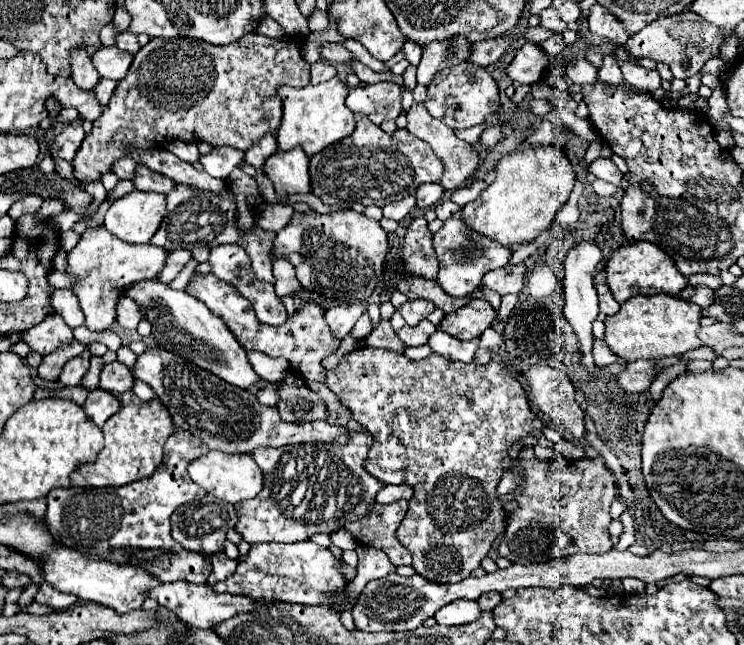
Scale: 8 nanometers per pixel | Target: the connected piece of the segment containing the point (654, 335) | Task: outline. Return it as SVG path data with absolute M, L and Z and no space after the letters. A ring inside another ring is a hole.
M638 295L628 299L626 305L612 317L606 317L606 343L620 359L632 363L636 359L664 359L684 355L686 351L702 347L698 339L700 307L672 295Z

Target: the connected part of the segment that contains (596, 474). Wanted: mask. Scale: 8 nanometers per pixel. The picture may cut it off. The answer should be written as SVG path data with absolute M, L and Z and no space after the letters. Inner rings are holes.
M516 459L516 469L522 473L522 483L514 489L518 509L506 519L506 531L498 553L510 563L546 563L576 553L608 553L612 549L608 525L610 505L616 497L614 473L602 459L564 459L552 461Z

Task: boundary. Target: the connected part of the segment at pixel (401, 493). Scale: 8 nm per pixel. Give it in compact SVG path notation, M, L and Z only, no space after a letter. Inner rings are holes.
M384 485L378 495L376 495L376 501L378 503L392 503L392 501L398 501L398 499L410 499L412 497L412 487L408 485Z

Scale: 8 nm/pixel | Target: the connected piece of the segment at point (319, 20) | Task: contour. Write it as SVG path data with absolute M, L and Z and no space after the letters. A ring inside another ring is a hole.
M314 9L312 17L308 17L308 23L310 23L312 31L324 31L328 27L328 13L324 13L320 9Z

